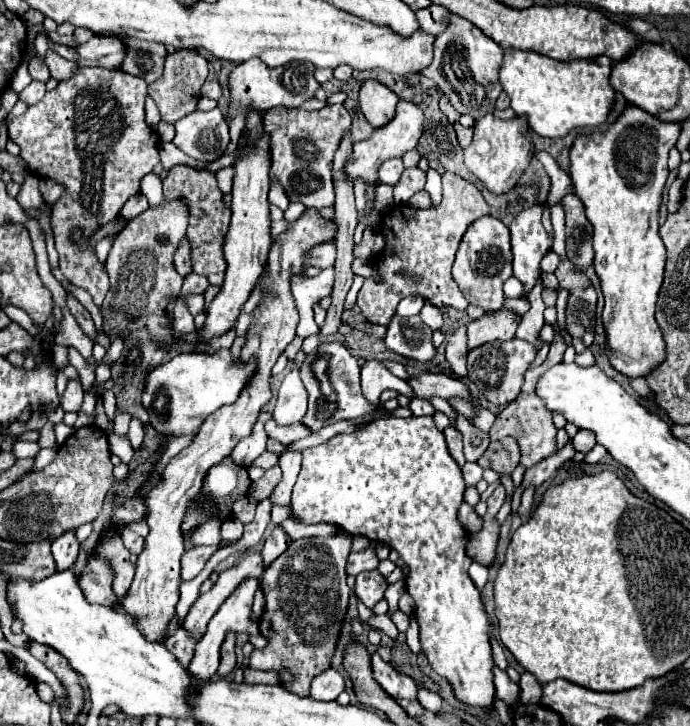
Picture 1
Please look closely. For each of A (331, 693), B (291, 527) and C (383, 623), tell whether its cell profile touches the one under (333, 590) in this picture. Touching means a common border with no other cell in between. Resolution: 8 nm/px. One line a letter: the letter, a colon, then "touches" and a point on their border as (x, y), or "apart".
A: touches (313, 677)
B: touches (315, 535)
C: apart

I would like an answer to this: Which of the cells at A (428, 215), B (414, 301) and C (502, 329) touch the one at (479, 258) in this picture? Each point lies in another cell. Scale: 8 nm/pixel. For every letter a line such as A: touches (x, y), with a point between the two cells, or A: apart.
A: touches (454, 258)
B: apart
C: touches (494, 309)

